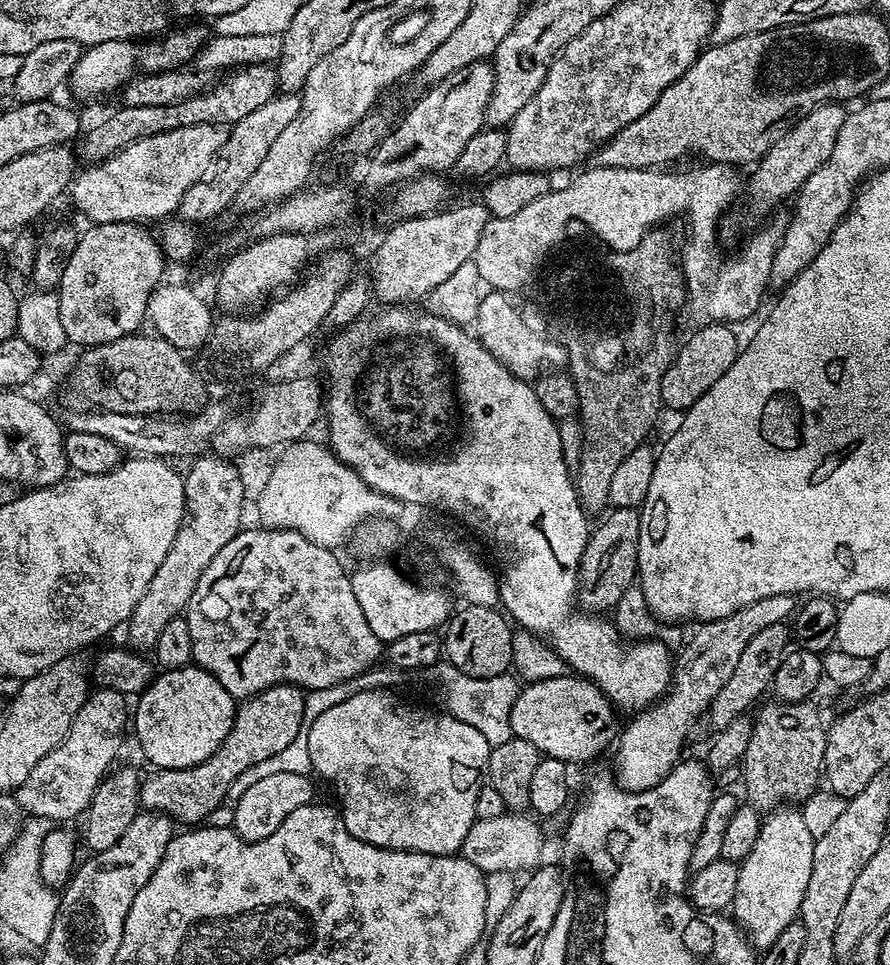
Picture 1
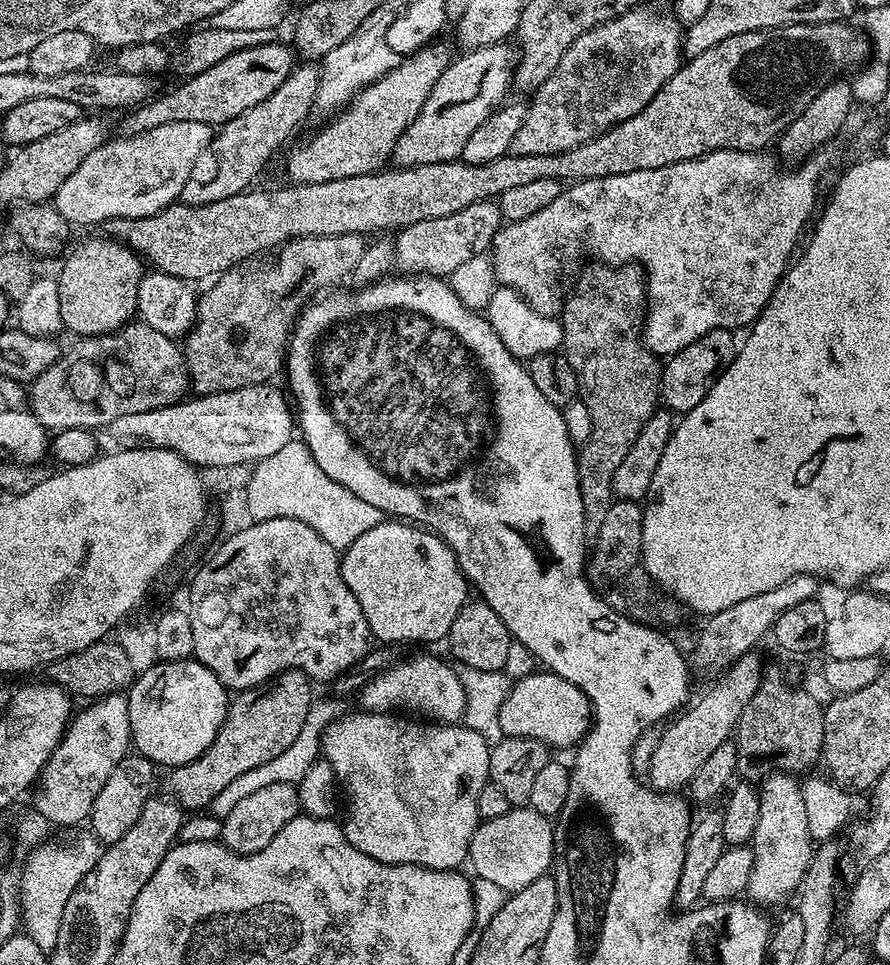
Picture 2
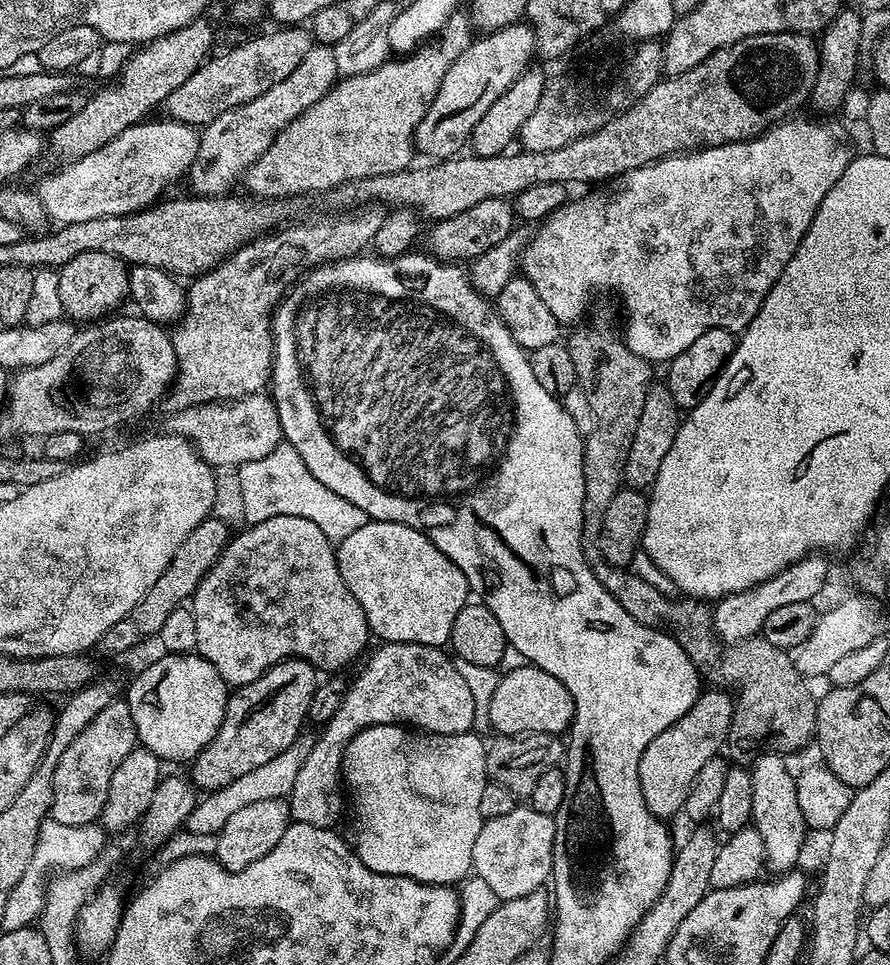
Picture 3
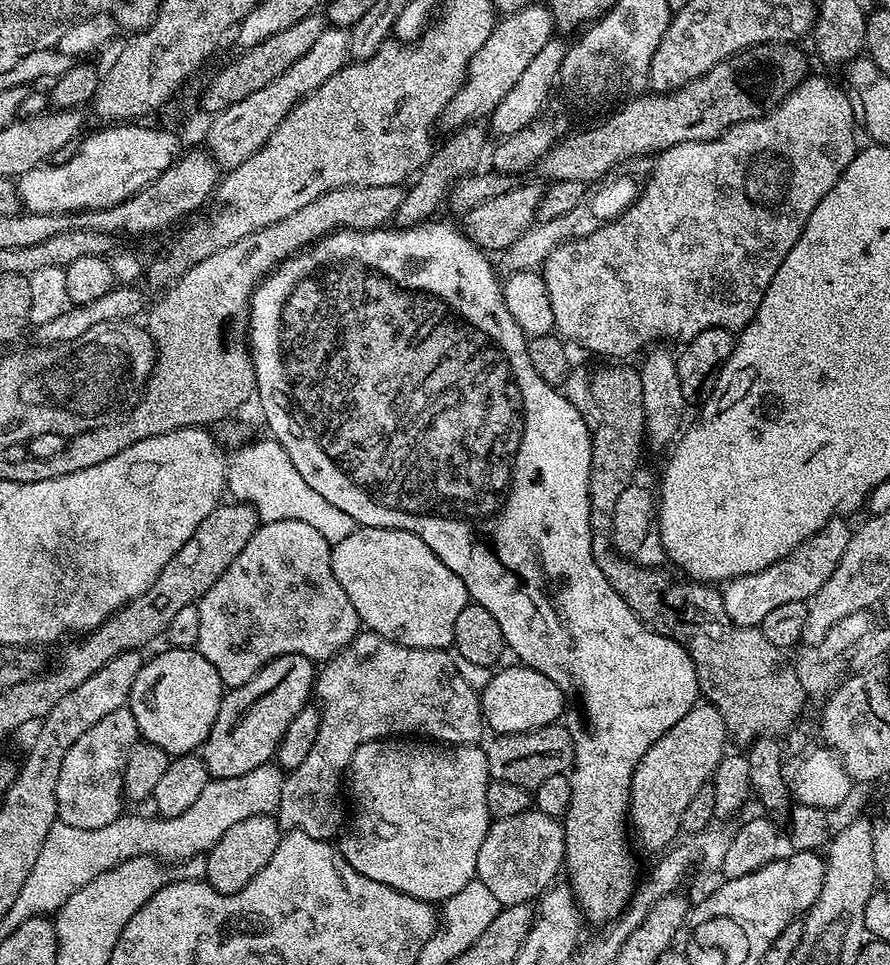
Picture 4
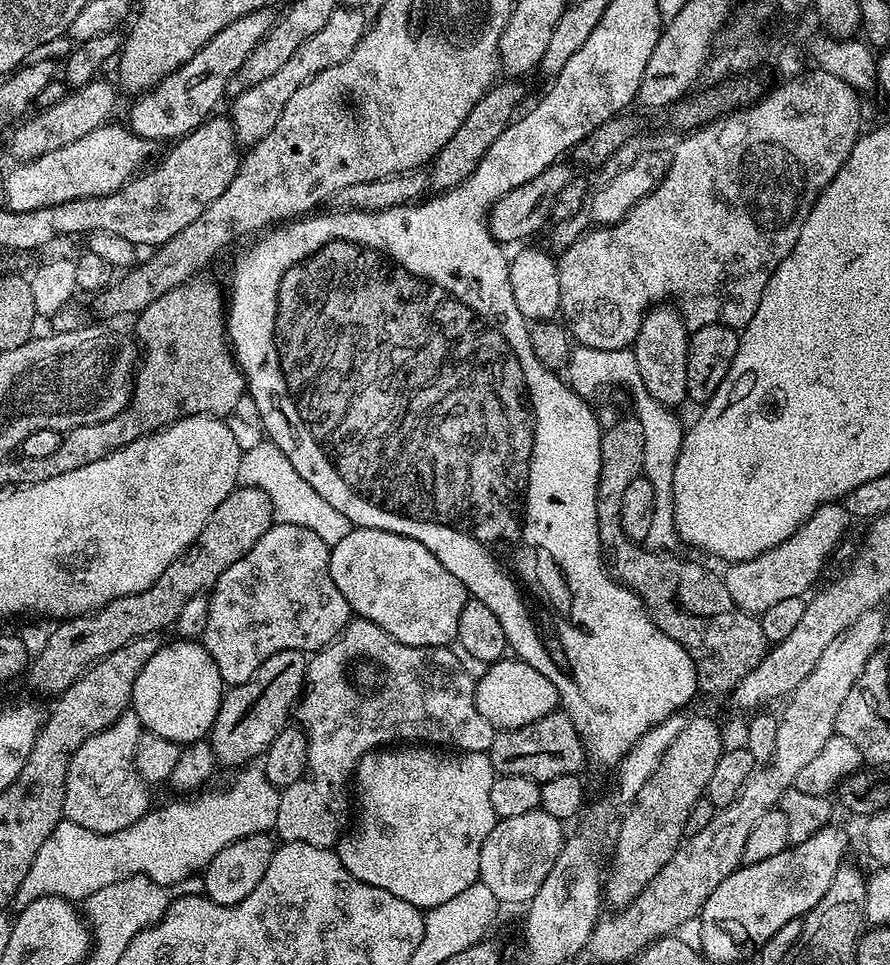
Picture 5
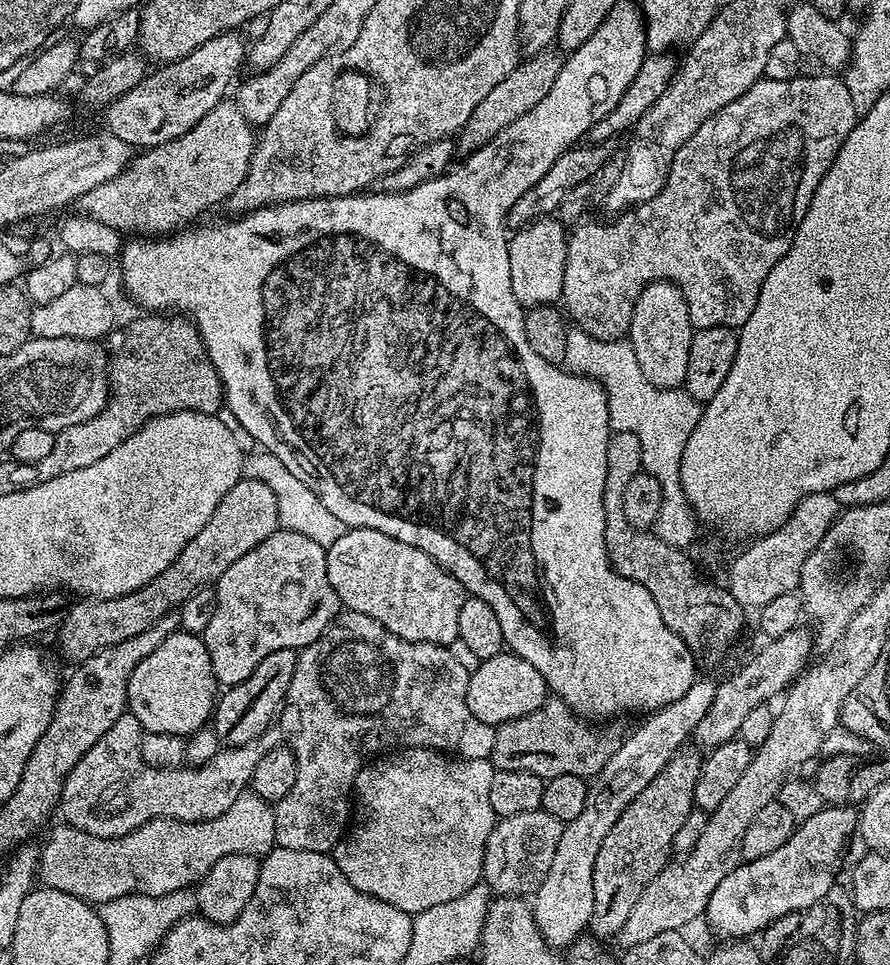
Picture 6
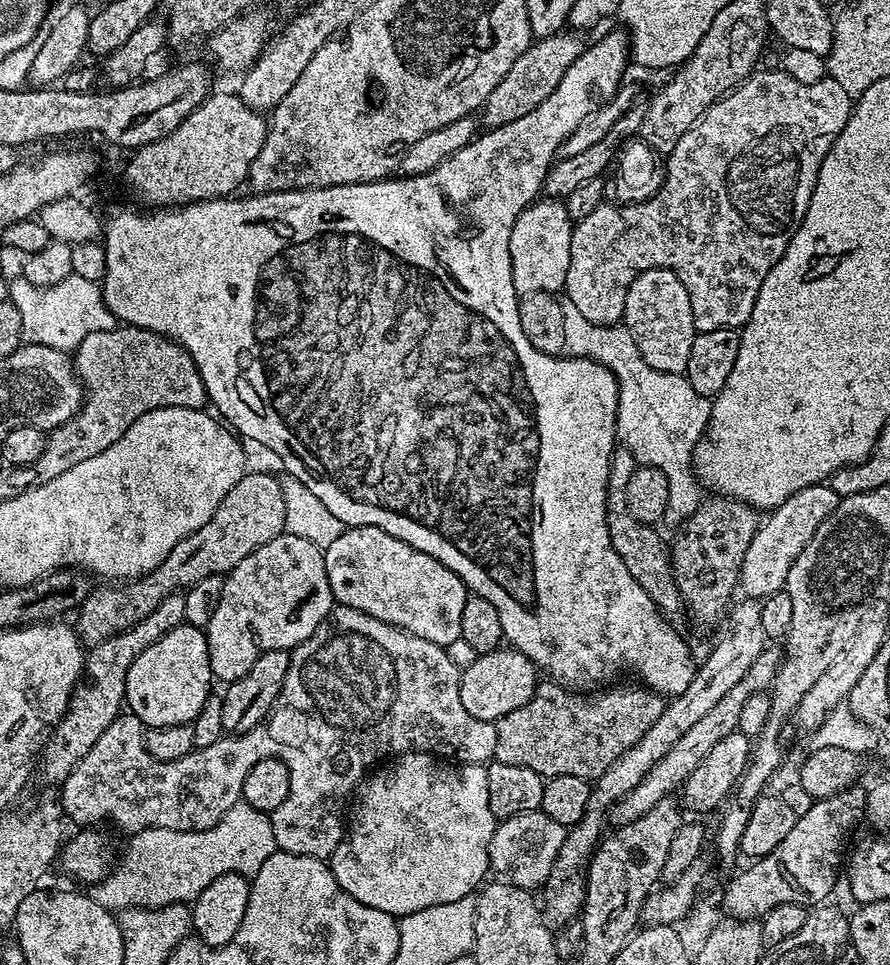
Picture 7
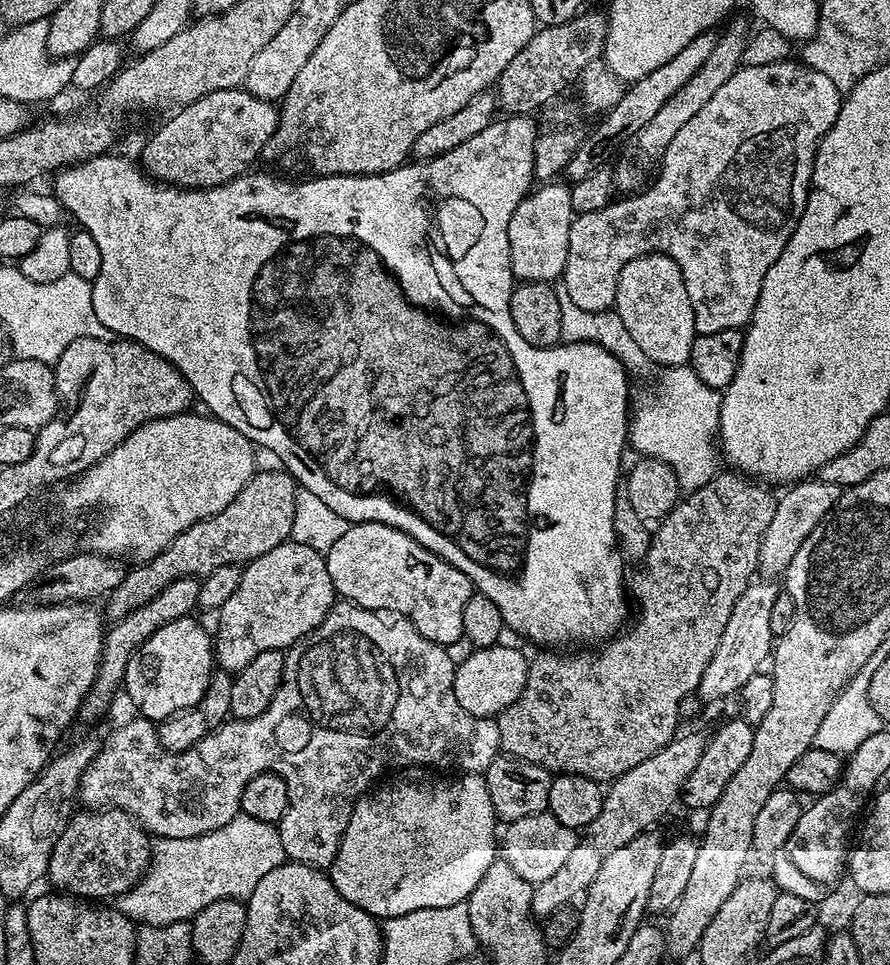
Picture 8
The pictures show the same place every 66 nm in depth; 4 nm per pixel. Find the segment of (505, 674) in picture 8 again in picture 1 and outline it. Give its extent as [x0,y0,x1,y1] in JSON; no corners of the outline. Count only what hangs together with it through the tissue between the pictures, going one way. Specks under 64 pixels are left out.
[510,674,617,766]

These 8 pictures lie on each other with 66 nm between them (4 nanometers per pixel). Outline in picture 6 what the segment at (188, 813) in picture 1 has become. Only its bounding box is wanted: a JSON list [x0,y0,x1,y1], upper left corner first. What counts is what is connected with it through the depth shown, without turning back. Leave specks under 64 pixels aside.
[214,648,298,748]

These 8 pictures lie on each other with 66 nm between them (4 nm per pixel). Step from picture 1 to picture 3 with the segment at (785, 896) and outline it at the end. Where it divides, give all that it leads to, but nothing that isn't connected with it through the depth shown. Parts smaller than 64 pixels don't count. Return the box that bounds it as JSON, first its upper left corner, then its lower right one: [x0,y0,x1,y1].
[750,752,806,874]

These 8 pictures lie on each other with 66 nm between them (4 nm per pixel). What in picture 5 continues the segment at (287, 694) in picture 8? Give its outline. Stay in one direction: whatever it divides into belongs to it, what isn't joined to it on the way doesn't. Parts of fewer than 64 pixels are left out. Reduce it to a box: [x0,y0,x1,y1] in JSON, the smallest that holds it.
[64,618,497,844]

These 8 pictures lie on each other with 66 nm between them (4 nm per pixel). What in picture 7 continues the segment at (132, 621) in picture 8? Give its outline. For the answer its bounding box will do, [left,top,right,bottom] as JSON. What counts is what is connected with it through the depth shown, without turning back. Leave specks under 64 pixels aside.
[38,592,186,786]

